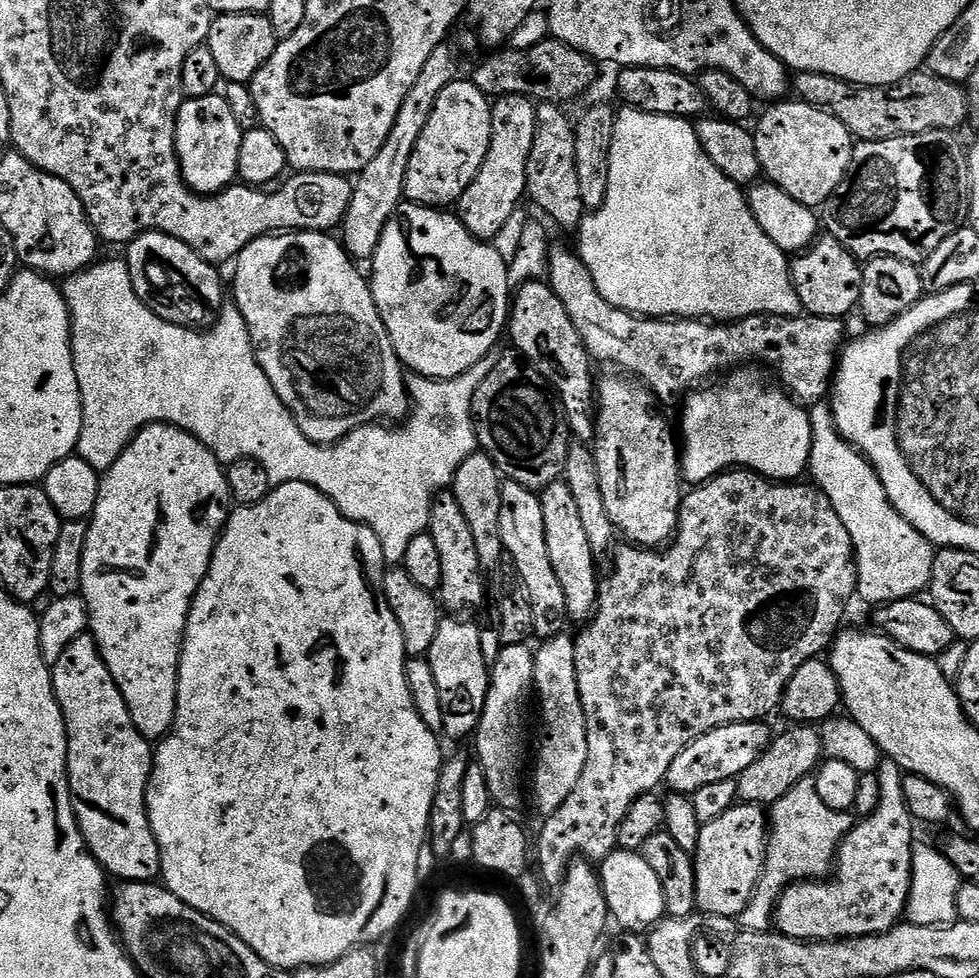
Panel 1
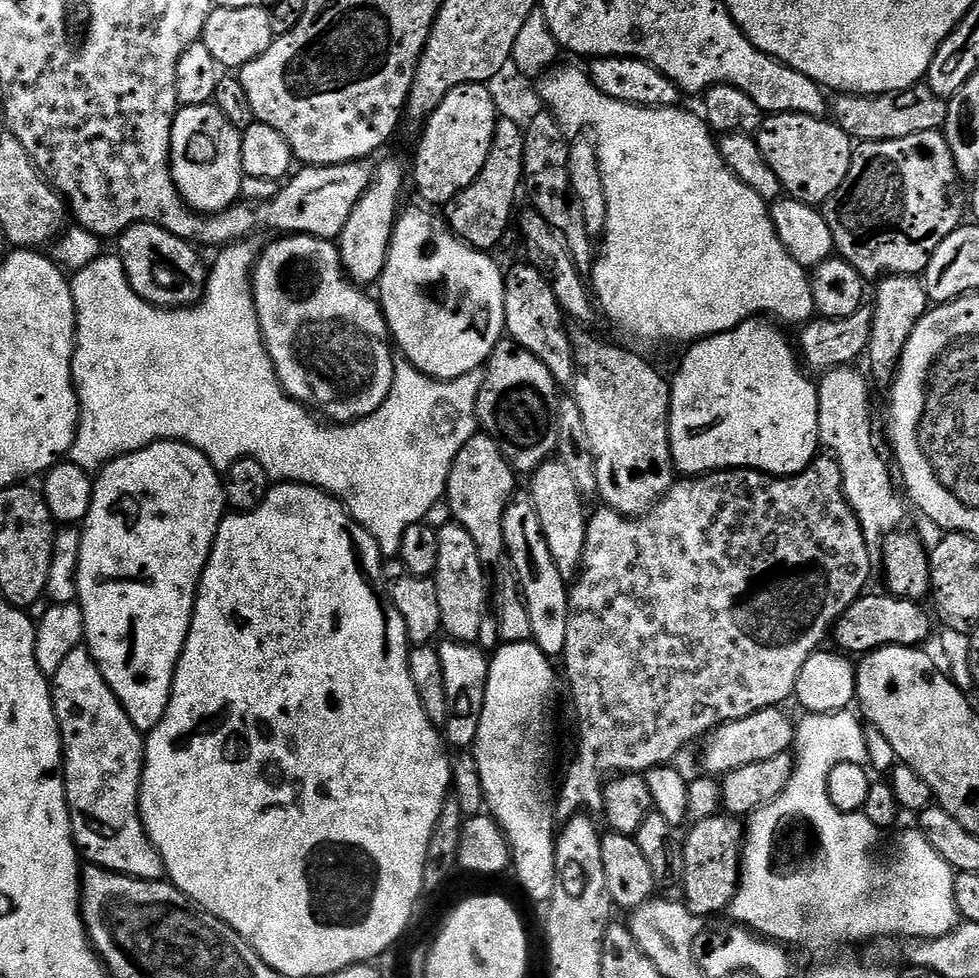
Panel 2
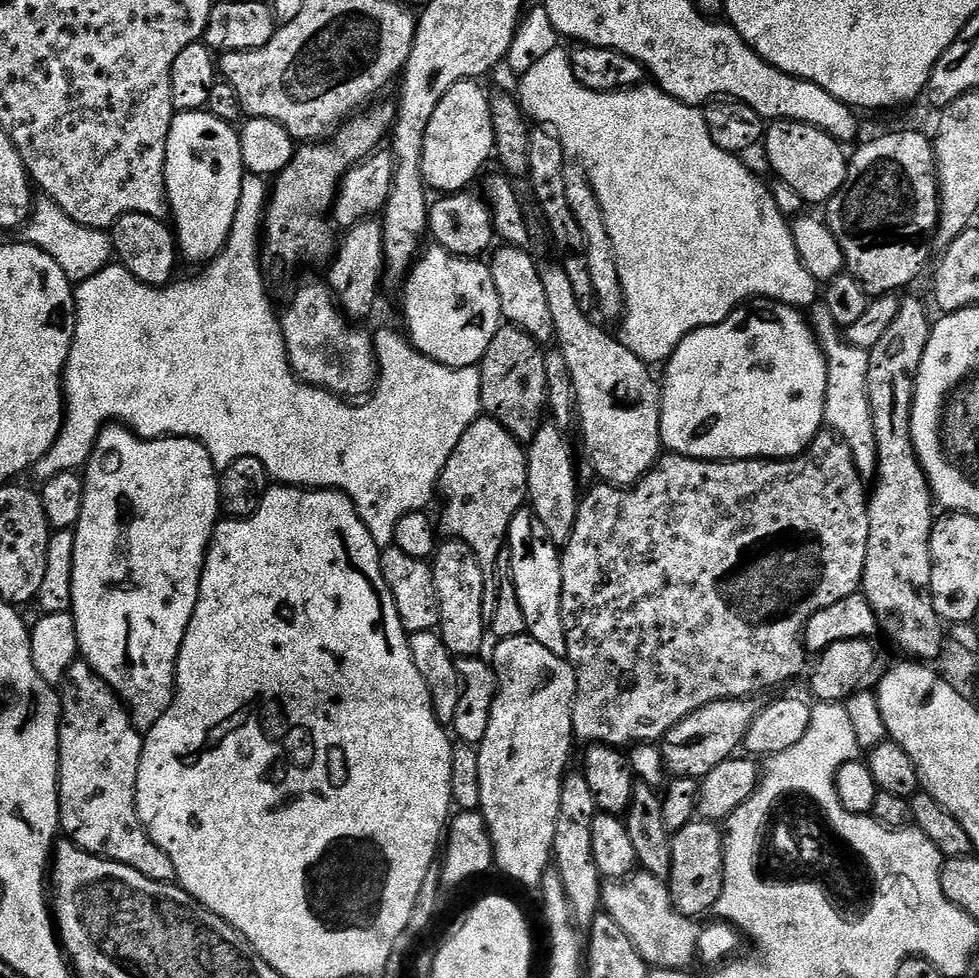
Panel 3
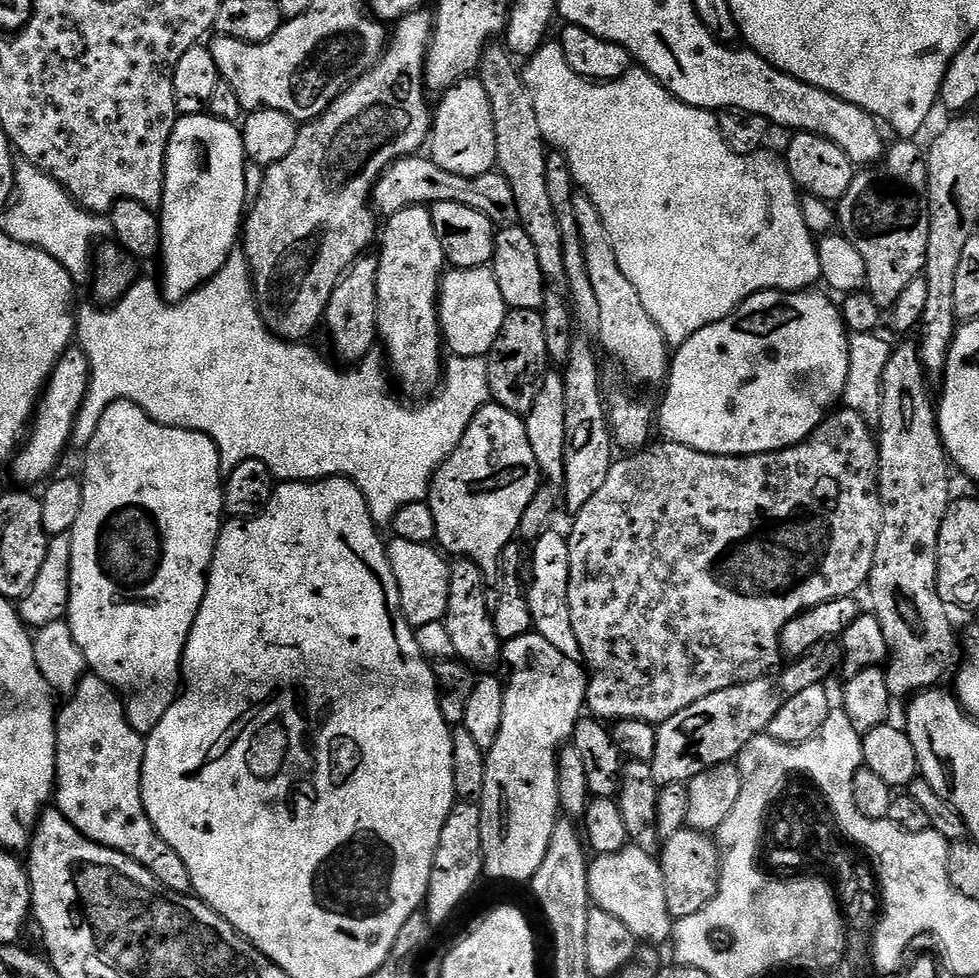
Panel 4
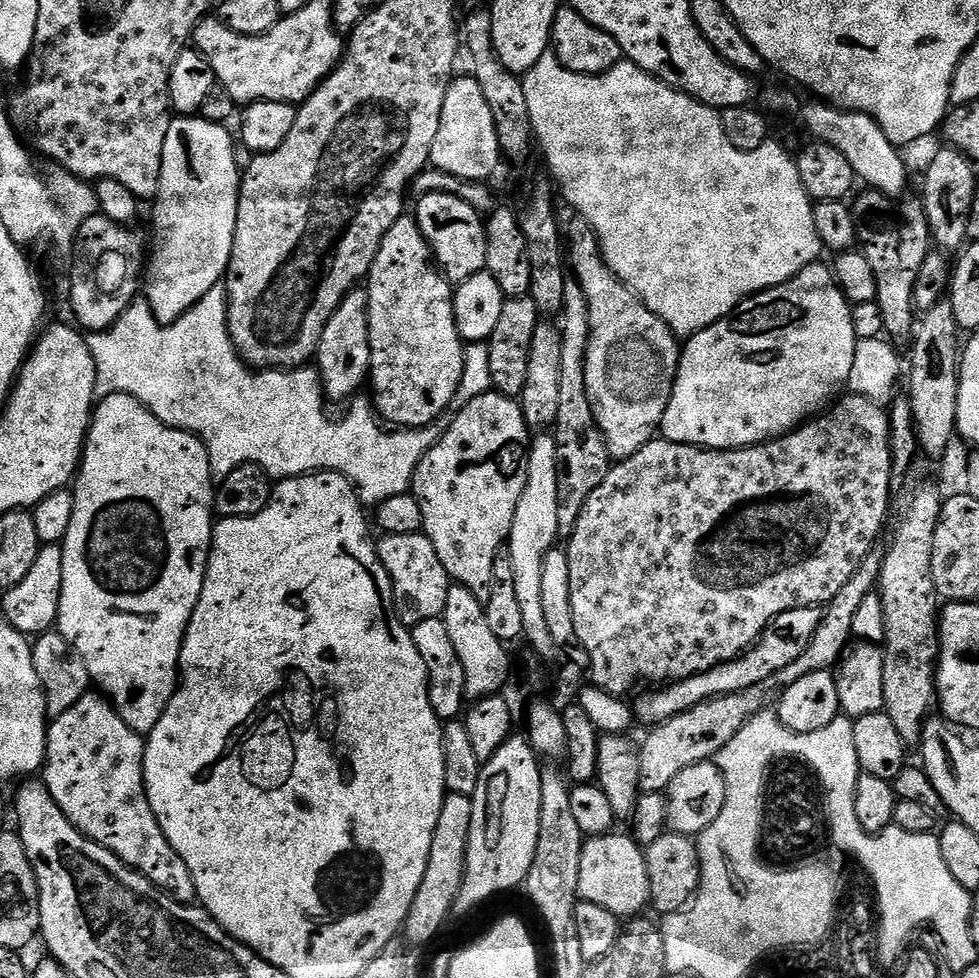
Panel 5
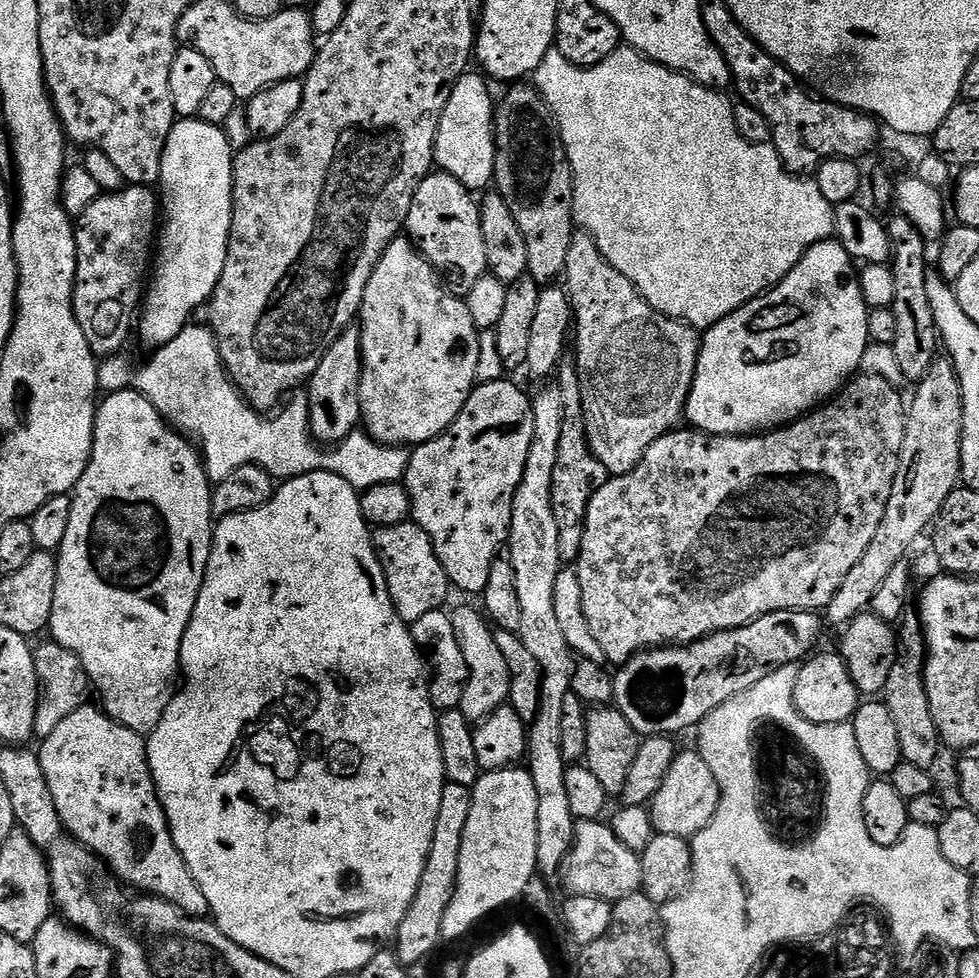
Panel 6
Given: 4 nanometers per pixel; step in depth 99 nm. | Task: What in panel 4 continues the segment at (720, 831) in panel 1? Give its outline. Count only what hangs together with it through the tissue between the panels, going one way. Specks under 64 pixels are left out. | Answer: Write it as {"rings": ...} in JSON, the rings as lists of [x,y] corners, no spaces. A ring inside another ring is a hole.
{"rings":[[[684,827],[669,840],[663,841],[658,852],[662,870],[662,886],[666,886],[666,906],[676,920],[698,914],[714,898],[720,881],[720,850],[711,835]]]}

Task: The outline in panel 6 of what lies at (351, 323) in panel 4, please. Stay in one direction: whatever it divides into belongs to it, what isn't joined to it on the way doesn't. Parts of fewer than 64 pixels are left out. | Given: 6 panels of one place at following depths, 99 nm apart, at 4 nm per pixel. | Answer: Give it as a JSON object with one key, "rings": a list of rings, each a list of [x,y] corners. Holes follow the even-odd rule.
{"rings":[[[359,327],[347,328],[326,350],[318,370],[306,381],[308,425],[312,439],[324,446],[335,446],[361,423],[360,383],[362,382],[362,346]]]}

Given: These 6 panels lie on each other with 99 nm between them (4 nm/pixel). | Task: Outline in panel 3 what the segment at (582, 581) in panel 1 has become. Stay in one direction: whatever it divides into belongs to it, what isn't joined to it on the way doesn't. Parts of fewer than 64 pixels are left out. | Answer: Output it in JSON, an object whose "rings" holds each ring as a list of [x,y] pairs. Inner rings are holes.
{"rings":[[[545,422],[526,448],[530,507],[534,514],[538,514],[542,526],[546,526],[550,538],[558,546],[570,542],[582,499],[582,488],[579,488],[581,485],[578,483],[578,464],[577,461],[572,461],[572,448],[564,441],[563,435],[565,433],[559,424]]]}

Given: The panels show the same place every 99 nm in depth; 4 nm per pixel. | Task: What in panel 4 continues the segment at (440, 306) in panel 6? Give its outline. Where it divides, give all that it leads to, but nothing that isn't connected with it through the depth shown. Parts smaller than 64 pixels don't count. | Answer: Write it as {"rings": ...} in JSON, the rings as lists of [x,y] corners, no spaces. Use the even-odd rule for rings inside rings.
{"rings":[[[413,206],[398,210],[398,214],[387,217],[387,219],[383,221],[382,235],[378,240],[378,248],[379,244],[380,249],[378,249],[378,255],[380,261],[378,262],[378,314],[376,315],[378,336],[382,341],[382,348],[386,353],[386,360],[390,365],[390,372],[394,377],[395,383],[397,385],[400,383],[410,395],[420,396],[416,398],[428,398],[435,393],[436,389],[439,388],[442,383],[442,360],[440,364],[440,348],[442,352],[442,337],[440,335],[440,310],[438,307],[438,301],[440,298],[440,282],[446,271],[446,261],[444,258],[444,251],[442,250],[442,242],[434,230],[434,222],[432,221],[431,211],[424,206]]]}

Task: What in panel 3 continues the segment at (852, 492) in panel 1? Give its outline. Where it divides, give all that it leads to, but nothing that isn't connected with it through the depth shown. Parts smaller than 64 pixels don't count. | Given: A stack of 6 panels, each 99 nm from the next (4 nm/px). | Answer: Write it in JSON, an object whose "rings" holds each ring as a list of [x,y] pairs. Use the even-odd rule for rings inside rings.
{"rings":[[[823,302],[817,303],[817,308],[810,312],[810,323],[815,331],[816,339],[820,341],[820,346],[824,350],[824,356],[828,359],[824,423],[831,431],[848,441],[856,459],[856,468],[865,482],[875,481],[878,466],[878,442],[874,442],[874,422],[868,397],[869,349],[859,348],[849,342]]]}

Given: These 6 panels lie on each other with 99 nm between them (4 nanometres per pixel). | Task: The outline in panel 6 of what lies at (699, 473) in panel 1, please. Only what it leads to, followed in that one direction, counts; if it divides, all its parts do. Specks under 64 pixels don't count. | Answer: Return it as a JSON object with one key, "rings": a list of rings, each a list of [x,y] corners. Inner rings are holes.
{"rings":[[[833,238],[810,246],[810,250],[806,250],[806,254],[794,266],[794,270],[790,270],[790,274],[786,274],[786,278],[782,278],[780,284],[769,288],[761,296],[755,296],[750,303],[743,304],[737,312],[730,313],[729,316],[722,318],[717,324],[711,325],[703,333],[694,382],[688,395],[688,405],[684,408],[686,420],[692,423],[689,425],[695,431],[708,432],[712,436],[747,436],[783,428],[785,424],[791,424],[793,420],[799,420],[801,416],[821,407],[825,402],[831,400],[848,383],[853,373],[860,368],[862,354],[866,354],[866,346],[870,343],[868,339],[869,311],[868,303],[862,298],[862,286],[857,265],[852,256],[846,254],[840,241]]]}

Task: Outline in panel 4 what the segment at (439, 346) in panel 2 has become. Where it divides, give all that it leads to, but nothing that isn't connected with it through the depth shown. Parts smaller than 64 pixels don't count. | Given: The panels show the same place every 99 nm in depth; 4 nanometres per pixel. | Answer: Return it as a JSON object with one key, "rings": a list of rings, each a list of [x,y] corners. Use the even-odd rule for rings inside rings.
{"rings":[[[491,267],[458,268],[445,271],[440,282],[440,335],[447,351],[452,356],[487,357],[489,350],[498,338],[498,330],[502,330],[502,322],[506,315],[506,305],[502,298],[502,290],[498,290],[498,282],[494,278]]]}

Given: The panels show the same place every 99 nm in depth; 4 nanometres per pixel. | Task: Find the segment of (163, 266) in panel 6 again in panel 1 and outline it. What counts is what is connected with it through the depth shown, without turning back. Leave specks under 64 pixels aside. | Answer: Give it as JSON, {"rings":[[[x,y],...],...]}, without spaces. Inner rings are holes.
{"rings":[[[213,94],[210,96],[203,96],[202,98],[188,98],[185,99],[184,105],[180,107],[180,113],[176,119],[176,157],[180,160],[180,169],[184,175],[185,182],[188,183],[189,188],[201,194],[219,194],[229,187],[237,179],[238,176],[238,150],[242,146],[242,138],[244,132],[238,126],[238,122],[234,119],[234,113],[230,110],[230,106],[226,103],[223,95]]]}

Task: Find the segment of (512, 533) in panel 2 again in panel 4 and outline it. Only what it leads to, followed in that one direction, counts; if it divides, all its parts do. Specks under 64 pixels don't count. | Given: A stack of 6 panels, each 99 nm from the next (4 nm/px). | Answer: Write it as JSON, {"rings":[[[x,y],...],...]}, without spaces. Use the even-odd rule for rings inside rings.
{"rings":[[[545,530],[535,537],[532,548],[532,561],[526,572],[526,587],[524,593],[530,606],[530,618],[535,632],[554,650],[566,654],[566,658],[580,660],[578,638],[574,638],[574,626],[570,626],[570,602],[568,587],[570,586],[570,550],[567,535],[562,531]]]}

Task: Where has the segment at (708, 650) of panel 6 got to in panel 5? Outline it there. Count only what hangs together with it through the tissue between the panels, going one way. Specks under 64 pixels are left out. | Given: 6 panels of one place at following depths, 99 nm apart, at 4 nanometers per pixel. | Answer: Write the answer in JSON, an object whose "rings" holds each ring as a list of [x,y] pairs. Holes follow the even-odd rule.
{"rings":[[[820,606],[795,608],[786,610],[786,614],[778,614],[774,627],[763,632],[760,639],[751,648],[746,649],[732,660],[723,660],[710,670],[699,672],[685,680],[674,680],[648,690],[652,692],[642,693],[637,700],[634,700],[635,719],[639,723],[641,720],[642,723],[648,724],[647,726],[665,724],[670,718],[674,718],[694,706],[704,704],[715,696],[730,696],[734,692],[744,692],[756,684],[771,681],[777,672],[790,666],[790,662],[794,662],[803,654],[823,617],[824,608]]]}

